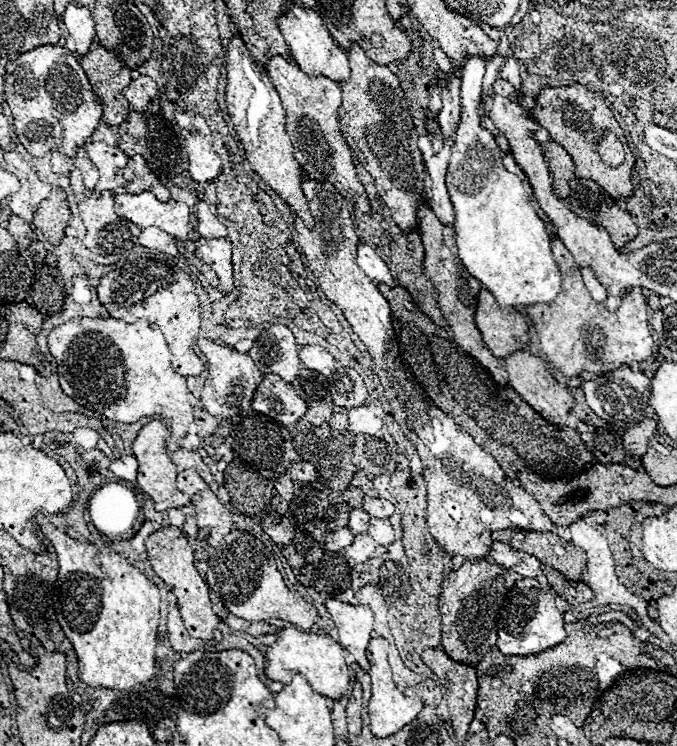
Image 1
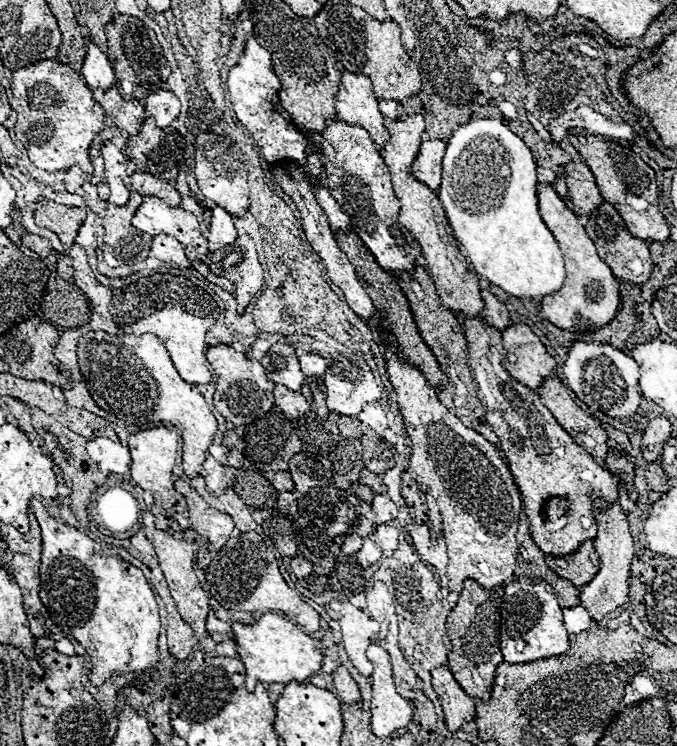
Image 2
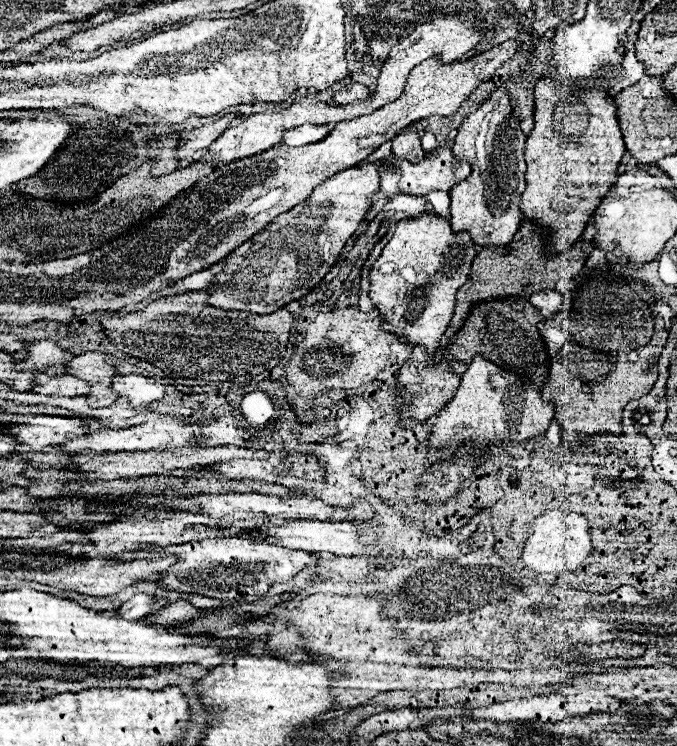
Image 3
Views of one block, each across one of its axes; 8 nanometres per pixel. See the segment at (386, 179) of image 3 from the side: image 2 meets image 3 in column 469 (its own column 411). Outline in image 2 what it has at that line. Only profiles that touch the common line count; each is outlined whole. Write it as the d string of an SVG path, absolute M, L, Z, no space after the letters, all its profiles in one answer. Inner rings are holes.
M422 140L418 158L412 162L408 172L416 180L428 184L428 188L438 190L438 186L442 182L444 150L446 150L446 142L442 142L442 140Z

